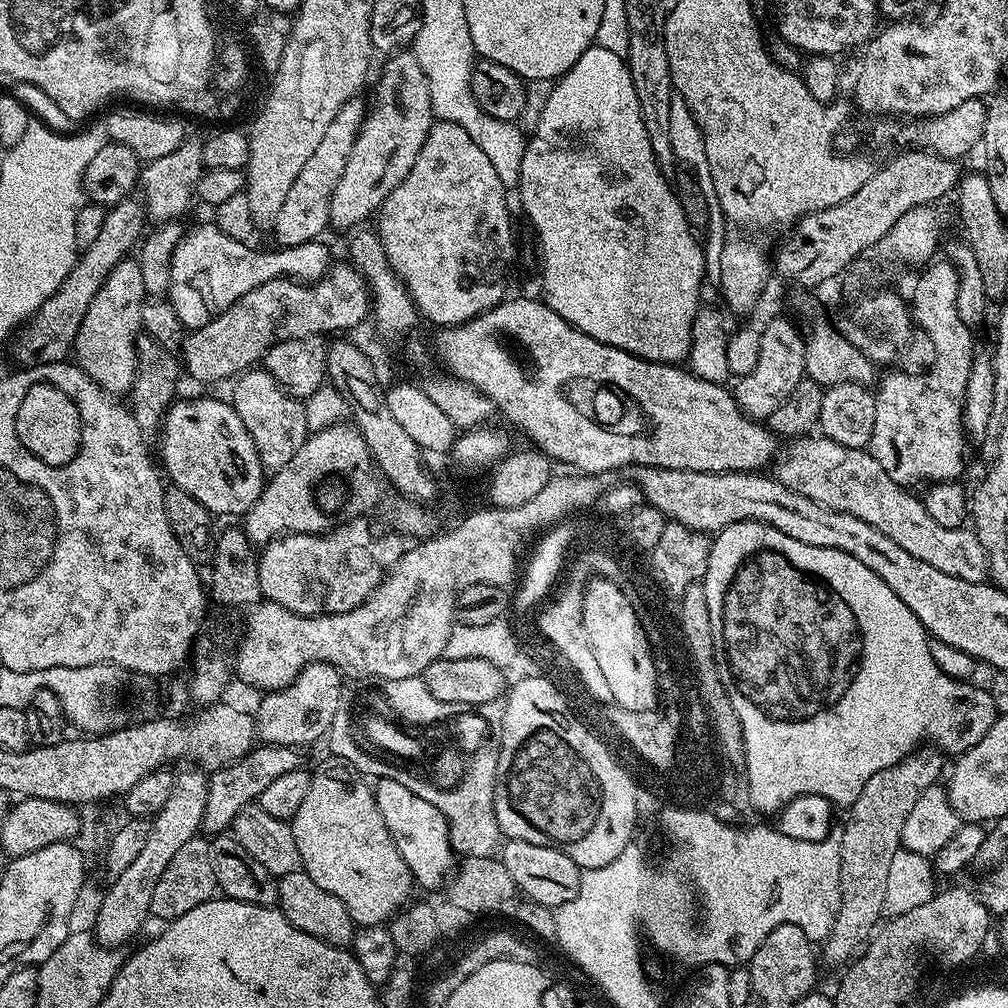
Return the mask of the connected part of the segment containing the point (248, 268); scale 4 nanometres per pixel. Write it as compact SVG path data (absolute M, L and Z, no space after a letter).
M215 222L200 224L181 235L178 246L172 255L170 266L170 282L166 293L167 299L174 306L174 314L184 323L185 329L201 328L206 322L213 320L218 314L222 314L231 304L237 304L250 290L262 286L271 280L287 278L297 282L311 282L320 280L328 275L330 259L328 260L328 248L320 240L308 240L302 246L290 246L282 248L273 247L273 252L259 252L251 248L251 243L230 238Z

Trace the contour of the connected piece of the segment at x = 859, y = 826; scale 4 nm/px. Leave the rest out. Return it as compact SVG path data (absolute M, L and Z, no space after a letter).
M935 746L917 748L902 762L886 766L886 770L878 770L878 774L874 774L874 778L862 786L862 794L858 794L856 801L847 809L848 821L844 824L844 833L838 836L840 904L836 908L832 932L822 944L824 956L830 963L843 965L851 961L881 923L886 877L890 874L890 861L902 848L903 823L922 792L940 780L943 759L945 757Z

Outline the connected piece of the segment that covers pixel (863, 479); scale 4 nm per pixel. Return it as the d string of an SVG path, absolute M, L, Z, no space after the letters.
M823 434L797 436L785 444L788 445L785 448L783 445L774 460L774 475L782 486L790 486L790 490L798 490L798 494L806 494L806 498L814 498L814 502L830 510L849 512L854 518L862 518L862 522L870 522L870 526L882 530L886 538L898 542L902 550L914 554L914 558L922 558L922 562L942 570L942 574L975 584L989 579L986 550L975 531L968 526L951 528L934 522L923 499L919 495L911 496L905 485L894 482L894 478L878 466L871 451L840 446Z

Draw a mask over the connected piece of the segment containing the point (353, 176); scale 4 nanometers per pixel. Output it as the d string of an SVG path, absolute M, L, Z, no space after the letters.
M401 50L389 55L380 72L380 81L376 84L376 93L372 96L372 104L367 109L364 125L356 135L354 150L350 150L350 158L346 162L346 170L342 170L342 178L338 178L338 186L334 186L334 194L330 198L330 214L328 219L331 227L356 230L368 219L379 213L384 199L390 195L410 174L414 161L418 158L418 150L422 150L422 142L426 142L426 134L432 128L434 117L430 106L430 86L426 82L426 74L422 74L422 66L418 66L418 58L411 51Z

